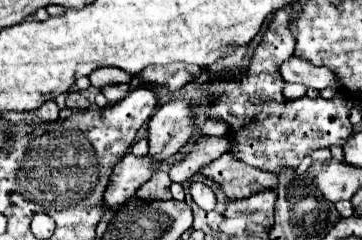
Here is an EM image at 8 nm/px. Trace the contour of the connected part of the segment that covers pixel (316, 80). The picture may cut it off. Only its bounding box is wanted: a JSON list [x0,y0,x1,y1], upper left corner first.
[280,56,338,90]

